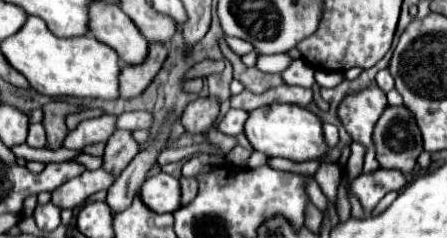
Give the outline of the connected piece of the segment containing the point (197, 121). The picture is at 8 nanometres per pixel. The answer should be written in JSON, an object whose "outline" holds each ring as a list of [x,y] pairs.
{"outline":[[[198,97],[196,101],[188,103],[182,113],[182,125],[188,133],[202,133],[210,129],[220,113],[218,97]]]}

